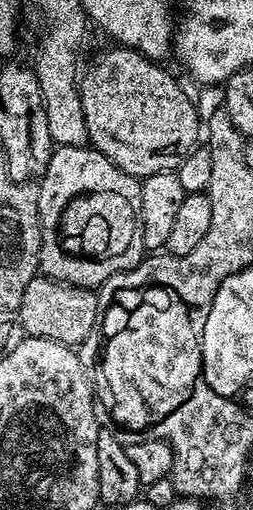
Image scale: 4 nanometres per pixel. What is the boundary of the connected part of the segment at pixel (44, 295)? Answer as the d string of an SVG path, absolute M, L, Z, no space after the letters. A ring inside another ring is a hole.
M35 277L28 281L17 309L22 330L31 339L51 339L67 345L85 344L94 333L98 320L98 296L91 288L57 283L55 279Z

